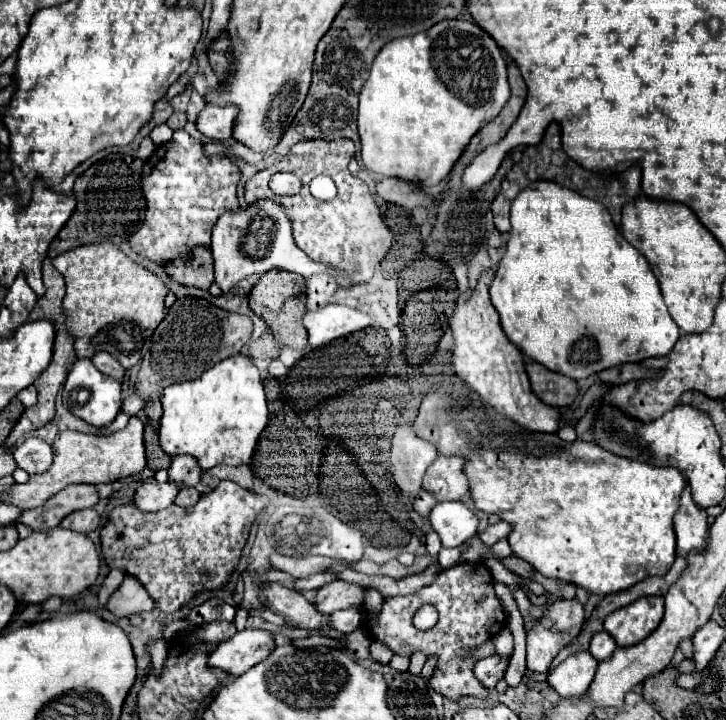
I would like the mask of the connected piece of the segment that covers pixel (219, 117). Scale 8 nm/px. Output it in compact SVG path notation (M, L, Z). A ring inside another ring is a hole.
M206 104L196 120L196 128L210 140L224 140L232 136L232 126L236 116L238 116L238 108L234 104L226 104L226 106Z

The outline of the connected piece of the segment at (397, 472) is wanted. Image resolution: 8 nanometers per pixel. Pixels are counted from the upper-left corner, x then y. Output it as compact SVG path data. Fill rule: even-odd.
M414 422L396 426L392 438L390 462L392 462L394 480L404 494L408 494L410 498L418 494L422 486L422 476L436 456L438 456L436 446L416 434Z

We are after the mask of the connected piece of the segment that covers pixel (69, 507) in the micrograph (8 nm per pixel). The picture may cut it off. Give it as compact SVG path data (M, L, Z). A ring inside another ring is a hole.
M76 484L60 490L54 494L44 506L26 510L20 516L20 522L30 526L32 530L46 532L50 528L56 528L64 516L68 516L74 510L92 508L98 502L98 492L92 484Z

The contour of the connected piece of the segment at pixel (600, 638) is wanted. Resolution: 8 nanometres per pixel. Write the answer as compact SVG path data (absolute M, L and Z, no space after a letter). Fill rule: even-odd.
M600 632L600 634L596 634L596 638L590 642L590 654L598 660L598 662L602 662L602 660L606 660L606 658L610 658L610 654L616 650L616 642L614 642L614 638L608 634L608 632Z

